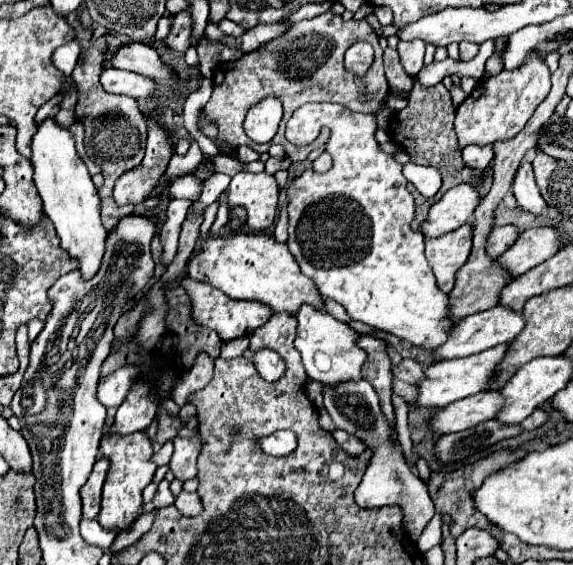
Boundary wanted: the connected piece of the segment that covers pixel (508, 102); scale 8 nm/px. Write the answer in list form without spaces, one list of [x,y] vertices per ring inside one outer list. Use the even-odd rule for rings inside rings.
[[[533,50],[519,68],[503,70],[497,76],[481,78],[475,90],[457,108],[455,132],[461,148],[465,148],[467,144],[493,144],[517,136],[527,120],[533,116],[535,108],[547,98],[551,88],[549,76],[551,72],[545,64],[545,58],[541,58],[539,52]]]

